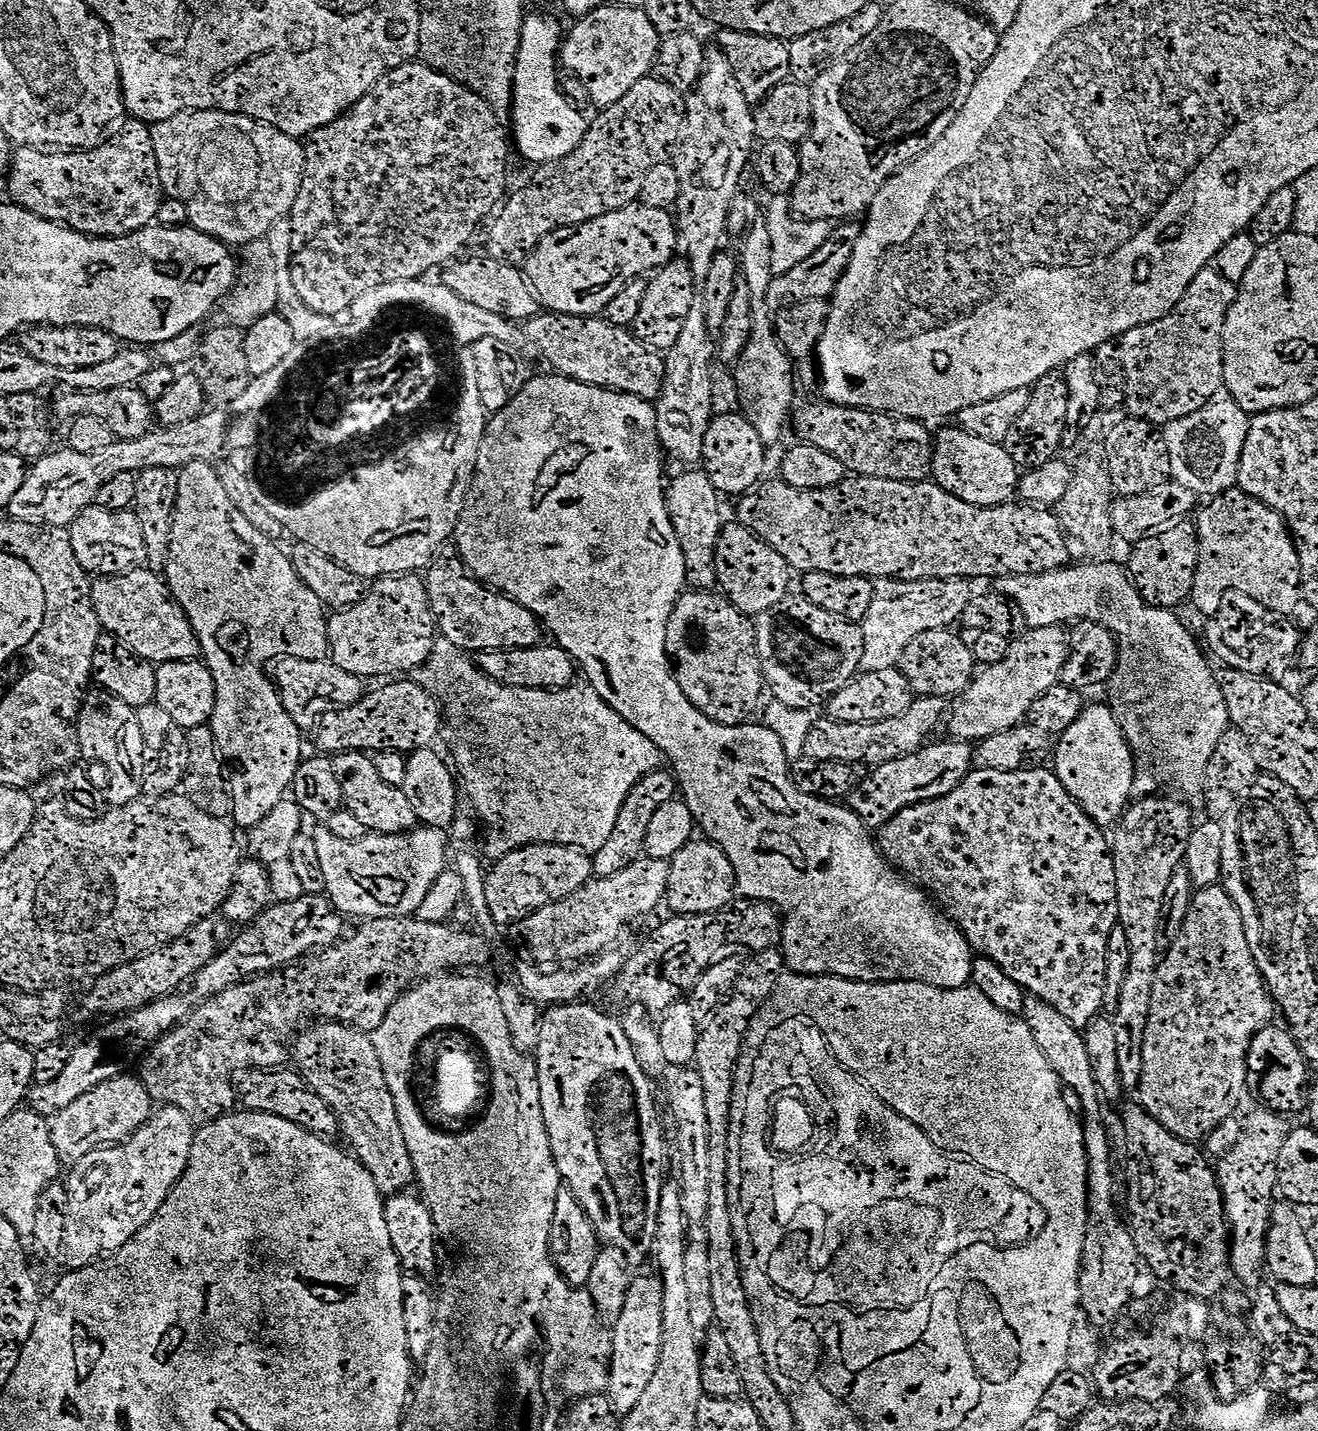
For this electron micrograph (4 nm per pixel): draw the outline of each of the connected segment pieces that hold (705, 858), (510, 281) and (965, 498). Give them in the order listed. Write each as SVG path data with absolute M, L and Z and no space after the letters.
M708 838L703 839L689 840L686 846L682 846L682 850L678 850L678 854L672 856L668 865L666 904L672 907L671 911L675 915L693 916L718 912L731 905L737 891L736 871L732 869L728 856L719 844Z
M483 254L484 256L472 256L469 260L460 260L452 264L444 272L444 284L449 288L449 293L458 298L464 298L466 302L472 302L482 306L491 313L502 315L513 322L527 322L537 315L532 309L532 303L538 297L525 273L520 272L514 265L508 264L507 259Z
M959 426L935 433L930 476L939 488L954 494L954 498L962 498L962 502L979 508L1005 503L1011 497L1008 495L1018 488L1018 466L1003 443L978 438Z

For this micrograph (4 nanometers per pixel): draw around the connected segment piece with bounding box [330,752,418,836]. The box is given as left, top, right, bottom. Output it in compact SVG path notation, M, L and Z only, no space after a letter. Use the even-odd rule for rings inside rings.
M337 752L331 757L330 767L334 770L340 787L343 807L354 814L354 818L358 818L358 822L362 822L369 833L395 836L413 831L417 827L418 821L414 806L410 806L410 798L406 798L403 788L395 788L390 786L390 782L382 782L371 755L364 752Z

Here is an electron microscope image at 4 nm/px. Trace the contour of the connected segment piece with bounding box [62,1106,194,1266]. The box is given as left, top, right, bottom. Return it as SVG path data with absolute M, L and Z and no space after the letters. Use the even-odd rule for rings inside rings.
M161 1107L151 1120L133 1132L127 1140L111 1146L101 1146L88 1152L71 1165L72 1173L66 1179L68 1205L66 1206L66 1234L63 1255L68 1255L69 1265L87 1266L105 1254L111 1254L128 1243L160 1208L166 1189L180 1181L188 1165L194 1139L193 1119L177 1108Z

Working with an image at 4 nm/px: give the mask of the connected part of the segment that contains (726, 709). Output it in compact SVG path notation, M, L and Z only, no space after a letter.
M712 590L681 591L672 605L672 609L668 615L668 621L666 622L666 630L664 631L664 653L668 655L671 667L674 669L676 681L682 690L682 694L686 694L686 698L690 698L692 705L702 714L706 714L706 718L710 718L719 724L739 724L747 717L744 715L747 714L748 707L755 702L756 695L759 694L760 688L762 689L760 658L756 654L756 626L749 617L745 616L744 613L739 612L727 598Z

